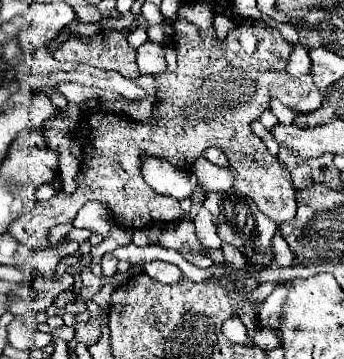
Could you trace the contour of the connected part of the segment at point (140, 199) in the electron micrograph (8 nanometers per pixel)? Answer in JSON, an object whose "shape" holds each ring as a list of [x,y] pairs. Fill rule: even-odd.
{"shape":[[[175,20],[175,34],[173,39],[177,42],[175,49],[177,54],[177,70],[165,72],[165,74],[155,74],[155,84],[157,84],[157,96],[161,98],[151,112],[149,120],[137,122],[129,116],[117,116],[113,114],[113,128],[87,128],[85,136],[79,136],[79,144],[83,148],[83,160],[81,160],[81,170],[75,178],[77,190],[75,194],[63,194],[59,192],[53,198],[83,198],[83,200],[99,200],[103,202],[115,216],[115,222],[121,228],[145,228],[149,222],[179,222],[187,218],[187,212],[181,210],[179,202],[175,198],[163,198],[157,192],[153,192],[143,176],[141,176],[141,152],[149,152],[161,158],[167,158],[173,166],[181,171],[189,172],[194,162],[201,158],[201,154],[209,146],[217,146],[221,152],[225,152],[229,160],[229,168],[235,174],[235,184],[233,188],[245,196],[249,196],[257,208],[269,216],[273,222],[281,224],[293,218],[295,214],[295,190],[291,186],[291,180],[287,172],[279,166],[277,158],[269,154],[267,146],[259,136],[255,136],[249,128],[249,124],[259,118],[267,108],[271,98],[283,100],[285,106],[297,110],[297,112],[313,112],[321,106],[323,98],[319,94],[319,88],[313,84],[311,76],[299,76],[293,78],[285,72],[285,64],[289,60],[291,44],[279,34],[279,30],[267,26],[261,20],[241,20],[229,36],[219,42],[213,38],[213,28],[201,30],[185,20]]]}

